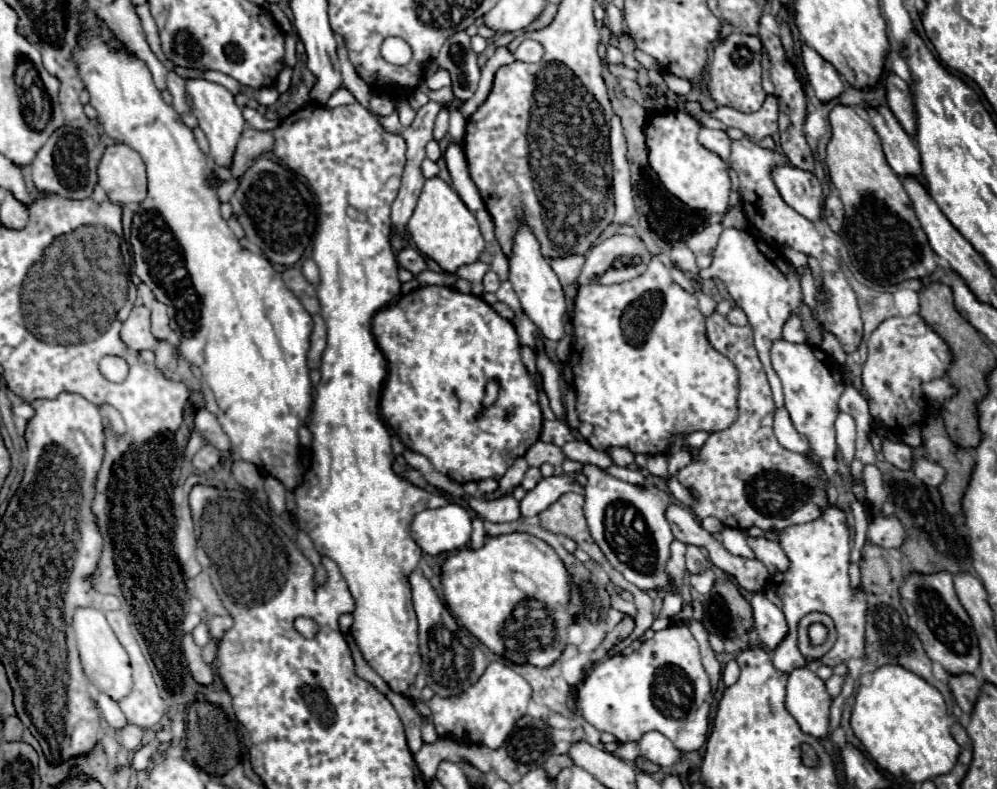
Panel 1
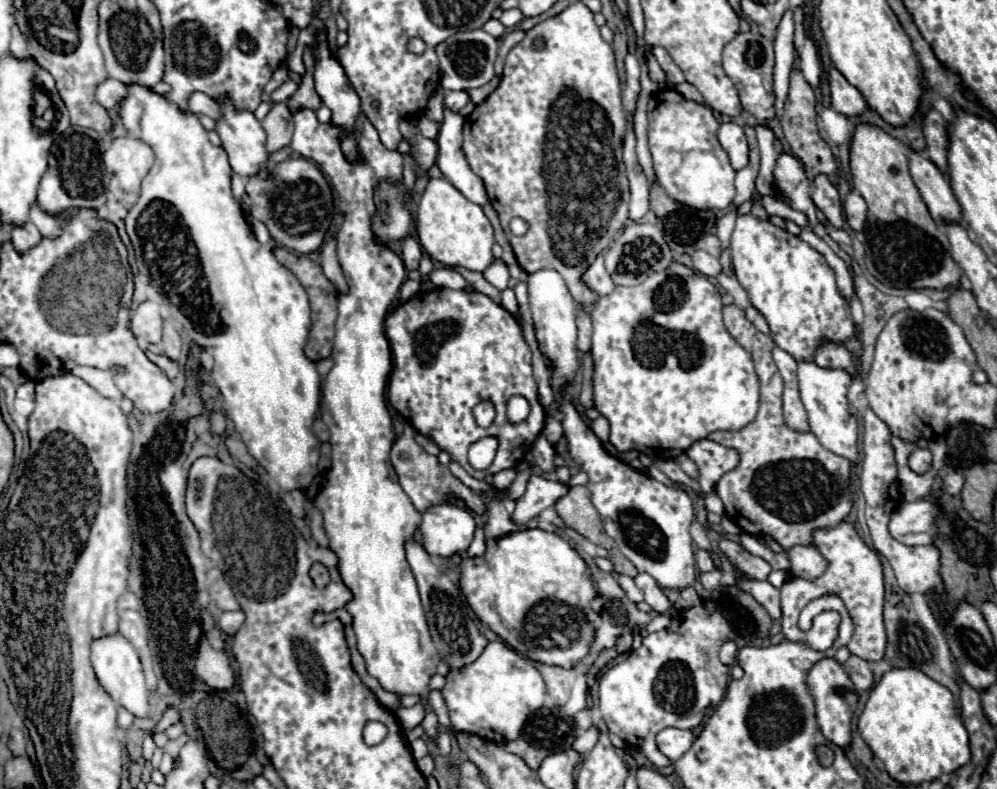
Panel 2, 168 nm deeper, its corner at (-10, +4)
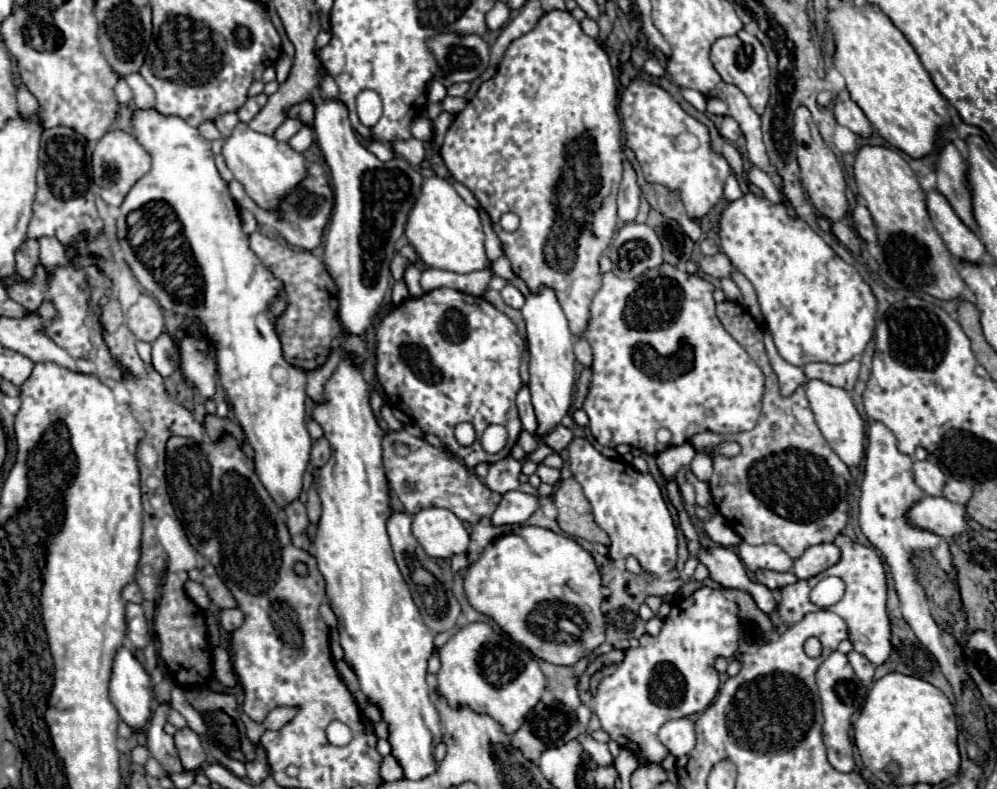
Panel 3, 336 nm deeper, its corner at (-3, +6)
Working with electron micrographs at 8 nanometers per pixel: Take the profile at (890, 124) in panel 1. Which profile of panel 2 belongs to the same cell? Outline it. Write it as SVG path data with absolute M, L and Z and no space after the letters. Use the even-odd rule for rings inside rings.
M909 147L909 173L923 197L923 201L929 207L929 213L937 223L943 221L961 221L959 203L955 203L955 197L951 195L951 187L947 183L947 177L943 171L931 163L923 153Z

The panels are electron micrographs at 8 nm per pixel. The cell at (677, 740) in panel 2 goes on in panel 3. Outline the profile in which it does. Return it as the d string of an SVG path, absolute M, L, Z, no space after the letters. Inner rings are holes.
M674 719L660 727L658 733L660 741L670 749L674 757L688 755L696 745L696 733L694 733L694 721L690 719Z

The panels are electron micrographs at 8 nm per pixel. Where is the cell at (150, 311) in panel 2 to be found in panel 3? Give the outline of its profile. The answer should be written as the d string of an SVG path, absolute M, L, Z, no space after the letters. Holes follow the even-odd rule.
M140 295L140 299L128 309L128 329L140 341L148 343L164 331L164 315L154 297Z

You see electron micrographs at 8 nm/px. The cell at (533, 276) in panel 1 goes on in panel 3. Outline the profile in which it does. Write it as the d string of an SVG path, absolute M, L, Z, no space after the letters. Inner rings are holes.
M542 289L540 293L530 293L522 315L526 319L528 329L528 351L530 351L530 395L532 395L532 407L536 413L536 437L544 439L568 413L572 403L572 387L574 387L574 335L568 329L568 321L558 305L558 299L552 289Z

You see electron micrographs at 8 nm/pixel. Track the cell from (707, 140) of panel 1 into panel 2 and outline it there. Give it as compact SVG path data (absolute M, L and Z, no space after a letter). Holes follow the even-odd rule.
M733 121L721 123L721 127L717 129L717 139L719 139L721 147L727 151L735 171L749 165L749 143L747 143L743 129L737 123L733 123Z

